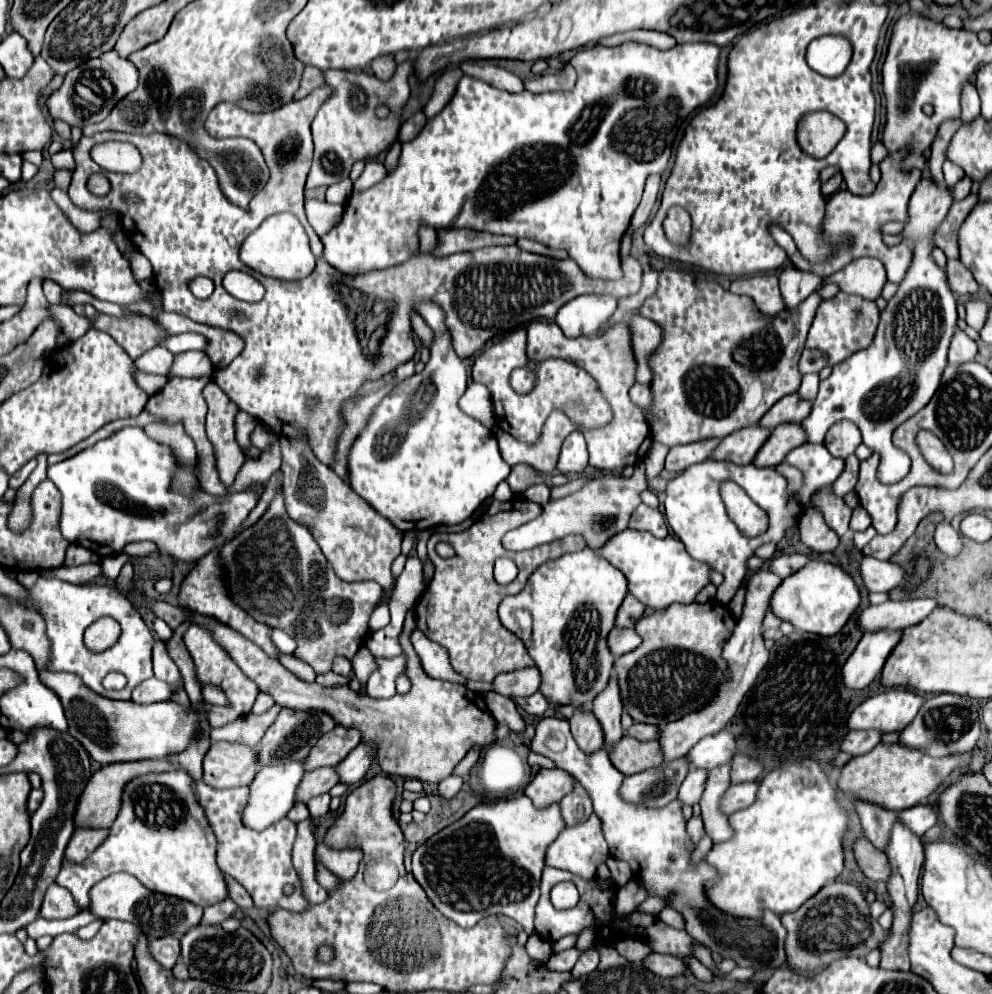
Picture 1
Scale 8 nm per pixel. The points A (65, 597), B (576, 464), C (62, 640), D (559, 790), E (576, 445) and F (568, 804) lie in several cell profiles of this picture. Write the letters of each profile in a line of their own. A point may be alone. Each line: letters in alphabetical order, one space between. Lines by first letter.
A C
B E
D
F

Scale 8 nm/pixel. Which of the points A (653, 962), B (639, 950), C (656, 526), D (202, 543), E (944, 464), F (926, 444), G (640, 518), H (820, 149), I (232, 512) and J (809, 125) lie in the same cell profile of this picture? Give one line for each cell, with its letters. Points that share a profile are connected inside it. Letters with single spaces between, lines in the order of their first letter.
A
B
C G
D I
E F
H J

